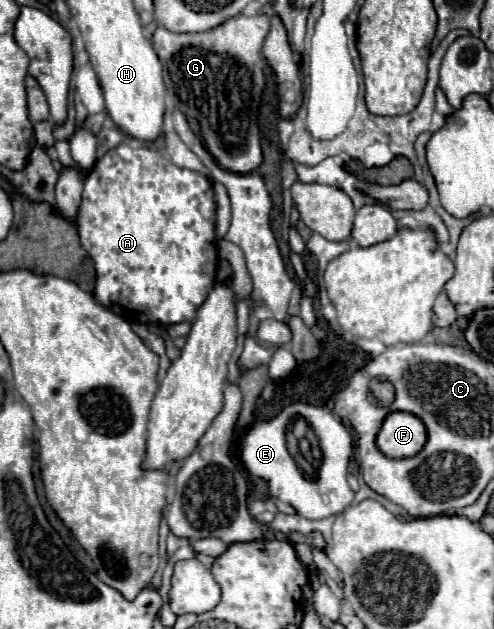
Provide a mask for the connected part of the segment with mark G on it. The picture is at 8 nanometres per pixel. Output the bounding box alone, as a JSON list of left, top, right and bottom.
[152,16,270,174]

